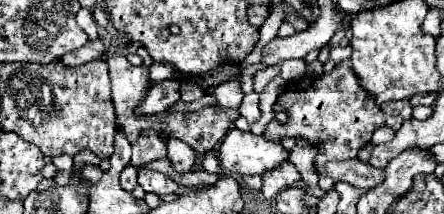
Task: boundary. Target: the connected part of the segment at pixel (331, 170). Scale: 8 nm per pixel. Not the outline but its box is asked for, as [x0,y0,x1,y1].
[318,159,384,191]

